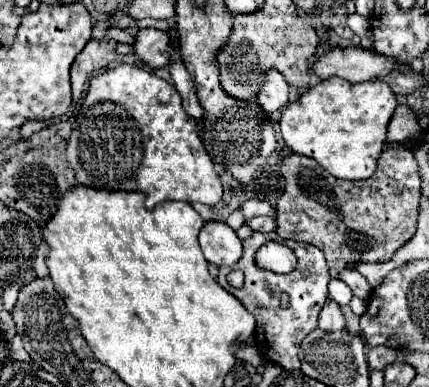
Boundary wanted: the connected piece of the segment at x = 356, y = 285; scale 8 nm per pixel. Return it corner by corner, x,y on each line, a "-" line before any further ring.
344,268
344,270
338,274
338,278
350,286
350,290
354,292
354,296
364,298
364,300
366,300
366,298
370,298
372,288
368,286
368,280
366,280
366,278
364,278
364,276
362,276
358,270

